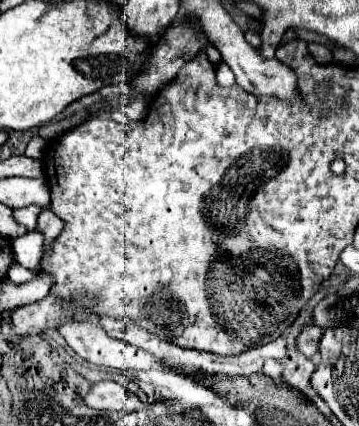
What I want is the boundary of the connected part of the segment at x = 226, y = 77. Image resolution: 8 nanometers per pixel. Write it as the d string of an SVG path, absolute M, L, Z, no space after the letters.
M221 60L221 62L217 62L215 70L217 70L217 82L219 82L221 86L229 88L229 86L233 86L233 84L235 84L235 74L233 74L233 70L231 70L223 60Z

